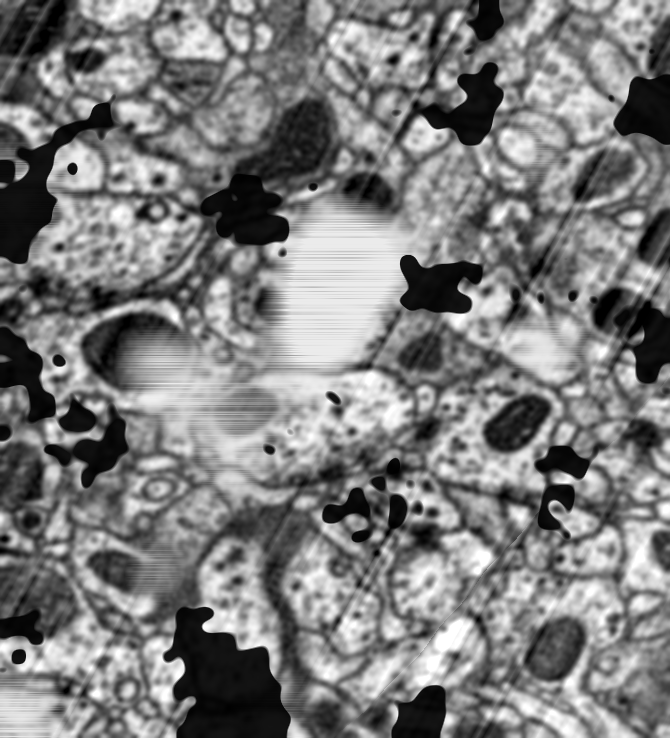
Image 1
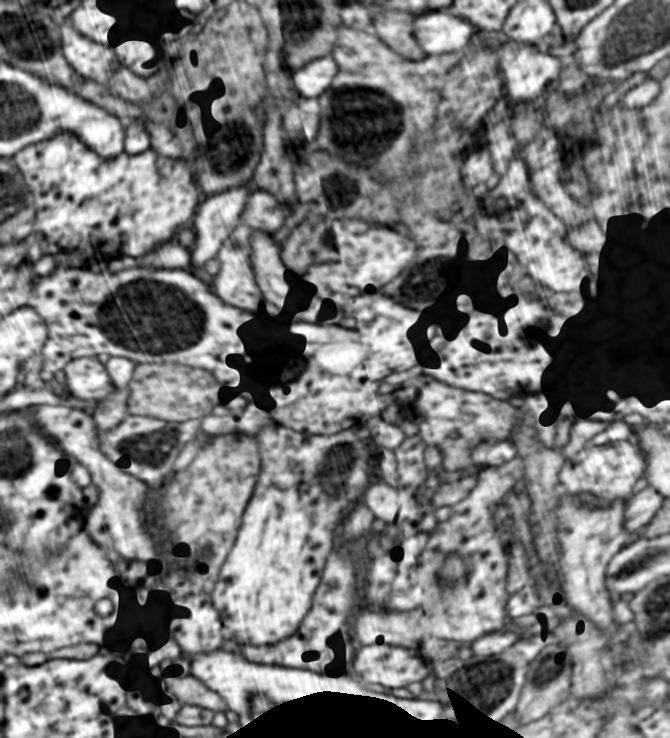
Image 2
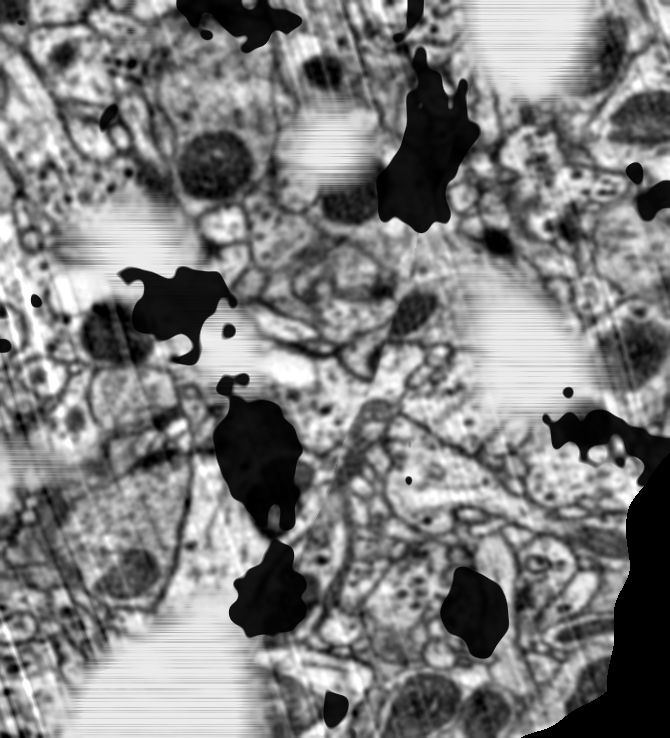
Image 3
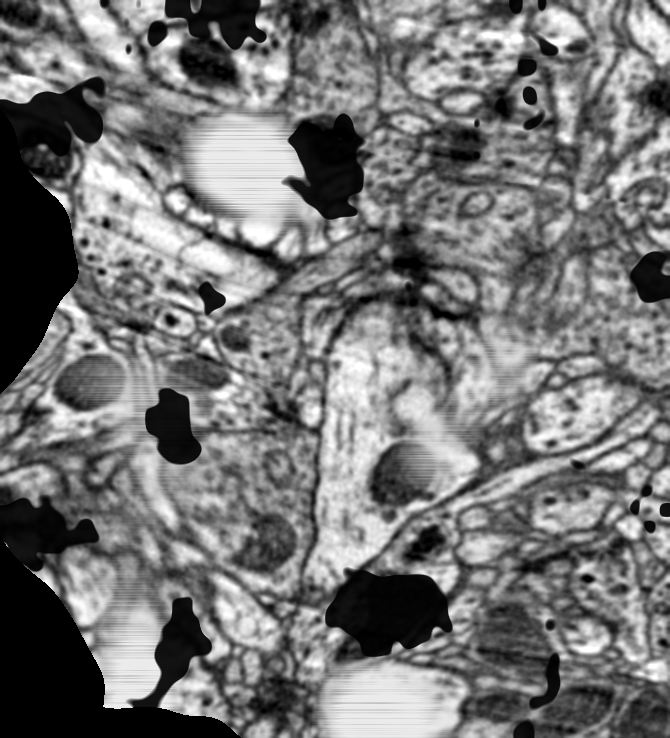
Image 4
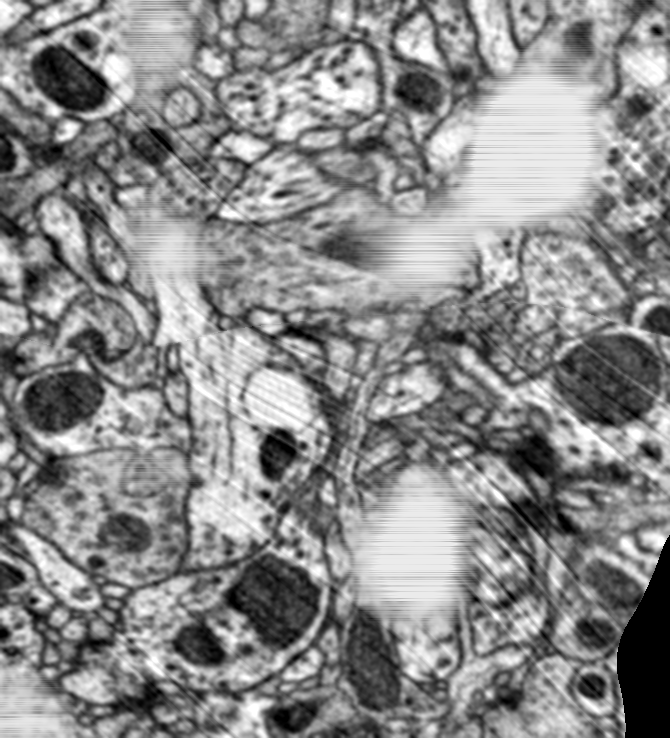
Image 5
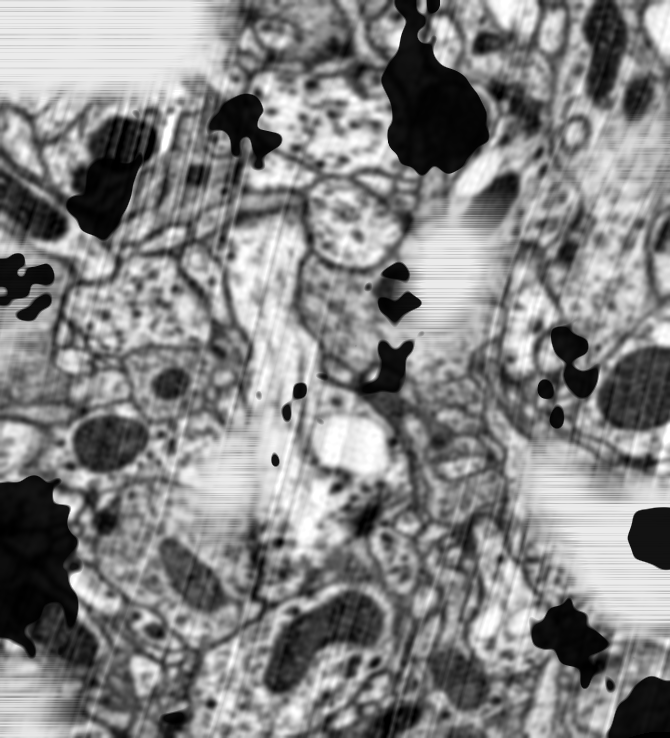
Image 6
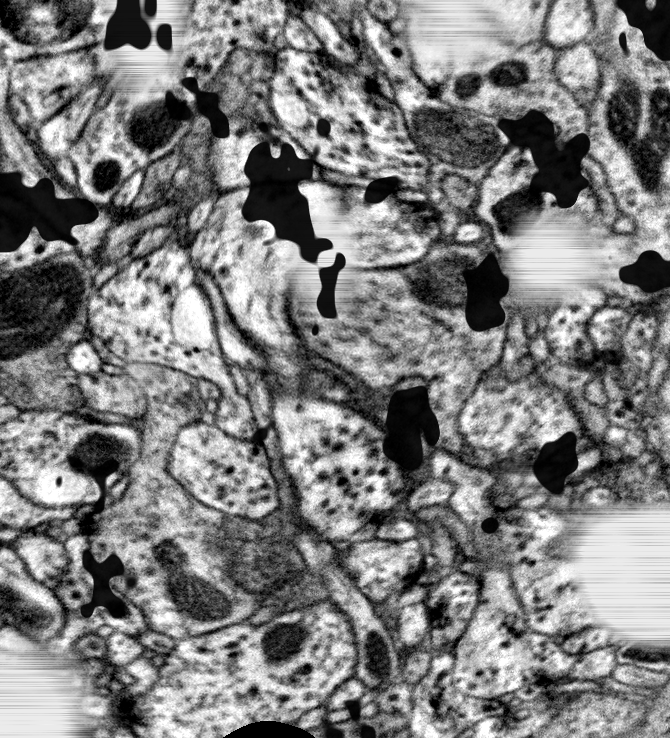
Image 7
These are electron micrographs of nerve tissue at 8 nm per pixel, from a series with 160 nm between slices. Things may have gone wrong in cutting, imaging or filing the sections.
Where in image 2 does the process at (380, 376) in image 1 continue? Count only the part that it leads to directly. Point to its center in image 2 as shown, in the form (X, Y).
(317, 379)

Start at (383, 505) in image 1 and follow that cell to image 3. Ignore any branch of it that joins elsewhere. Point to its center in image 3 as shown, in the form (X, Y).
(427, 481)

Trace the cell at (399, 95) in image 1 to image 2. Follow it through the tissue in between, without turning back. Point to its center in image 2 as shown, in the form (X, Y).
(394, 26)

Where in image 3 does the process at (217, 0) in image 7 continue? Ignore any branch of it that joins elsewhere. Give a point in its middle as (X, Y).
(84, 67)

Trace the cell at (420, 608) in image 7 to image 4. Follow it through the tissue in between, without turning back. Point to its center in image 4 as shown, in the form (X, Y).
(482, 547)

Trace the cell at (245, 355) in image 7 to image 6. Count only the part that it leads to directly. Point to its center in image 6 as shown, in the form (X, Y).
(196, 261)

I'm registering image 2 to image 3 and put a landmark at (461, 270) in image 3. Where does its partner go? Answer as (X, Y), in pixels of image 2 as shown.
(476, 250)

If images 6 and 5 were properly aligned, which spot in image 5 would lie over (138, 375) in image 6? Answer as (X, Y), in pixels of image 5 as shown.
(66, 336)

